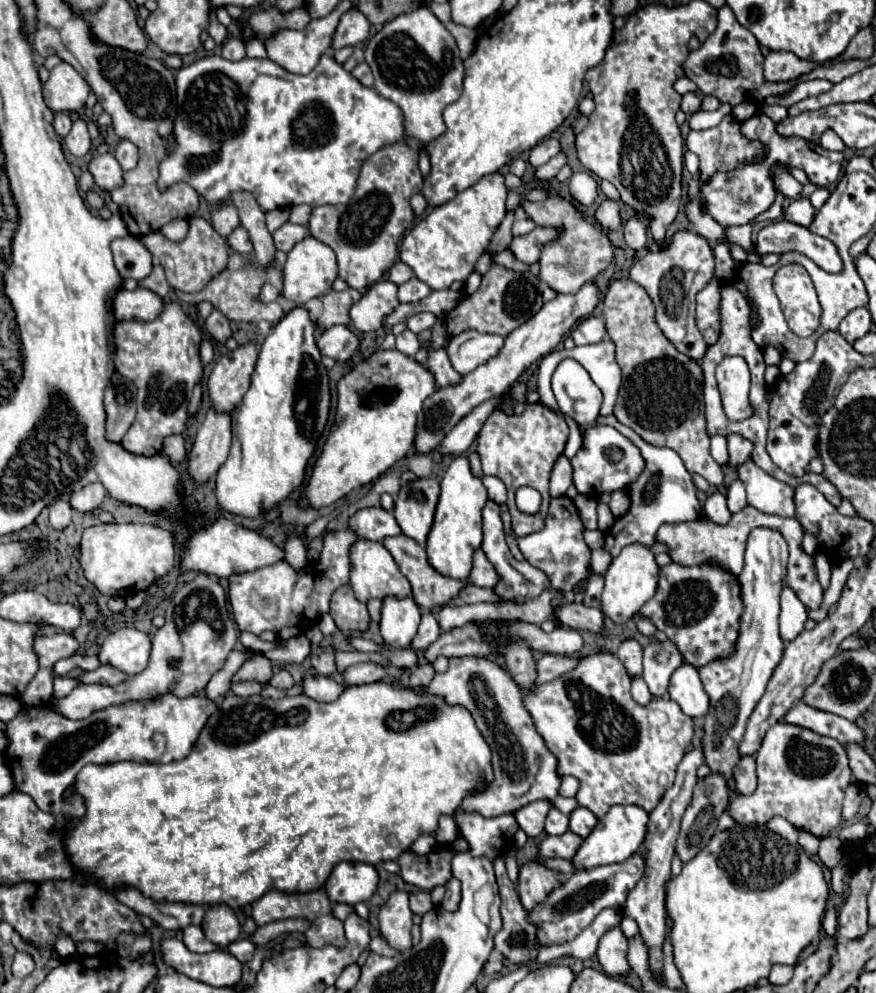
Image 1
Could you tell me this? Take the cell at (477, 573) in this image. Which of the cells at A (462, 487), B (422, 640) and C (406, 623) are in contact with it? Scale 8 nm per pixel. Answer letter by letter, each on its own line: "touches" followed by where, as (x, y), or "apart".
A: touches (472, 562)
B: apart
C: apart

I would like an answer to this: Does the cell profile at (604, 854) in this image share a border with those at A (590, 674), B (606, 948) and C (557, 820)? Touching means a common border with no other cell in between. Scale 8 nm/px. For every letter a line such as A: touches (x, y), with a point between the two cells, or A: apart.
A: touches (624, 804)
B: apart
C: apart

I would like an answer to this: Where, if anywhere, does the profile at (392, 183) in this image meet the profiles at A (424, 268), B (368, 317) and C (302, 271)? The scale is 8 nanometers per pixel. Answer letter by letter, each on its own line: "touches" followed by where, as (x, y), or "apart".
A: touches (403, 236)
B: touches (372, 284)
C: touches (330, 248)

